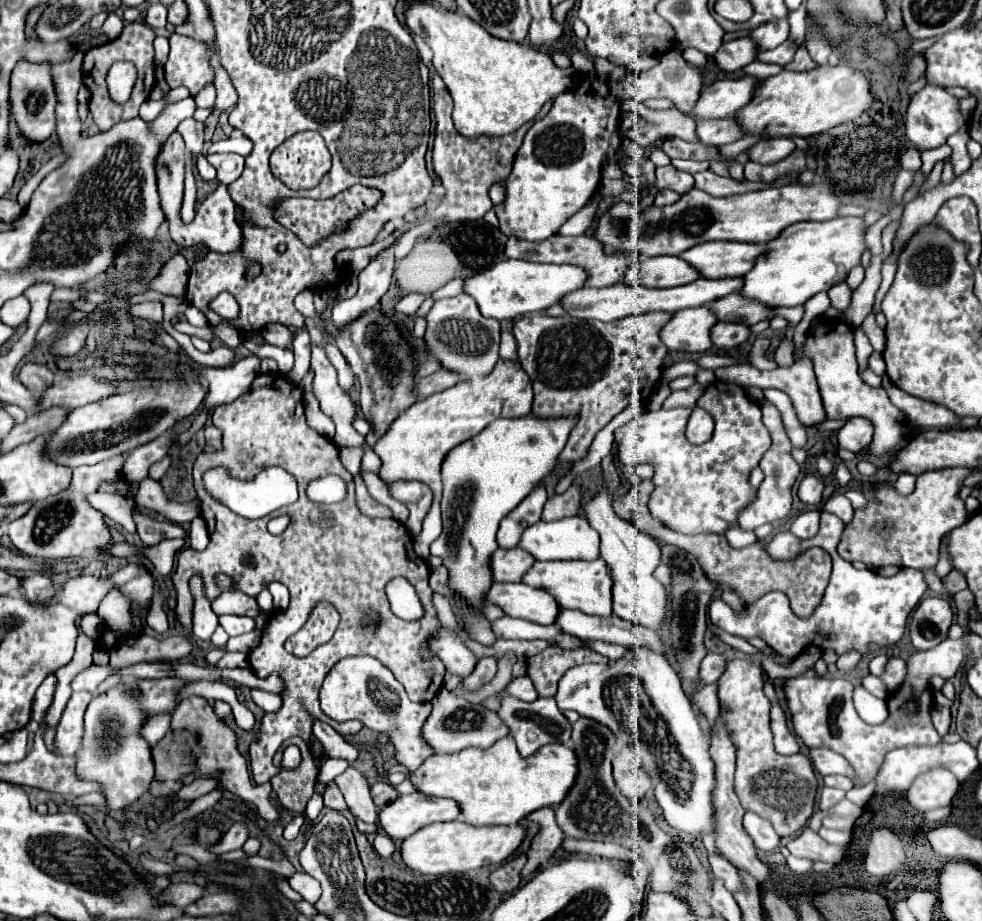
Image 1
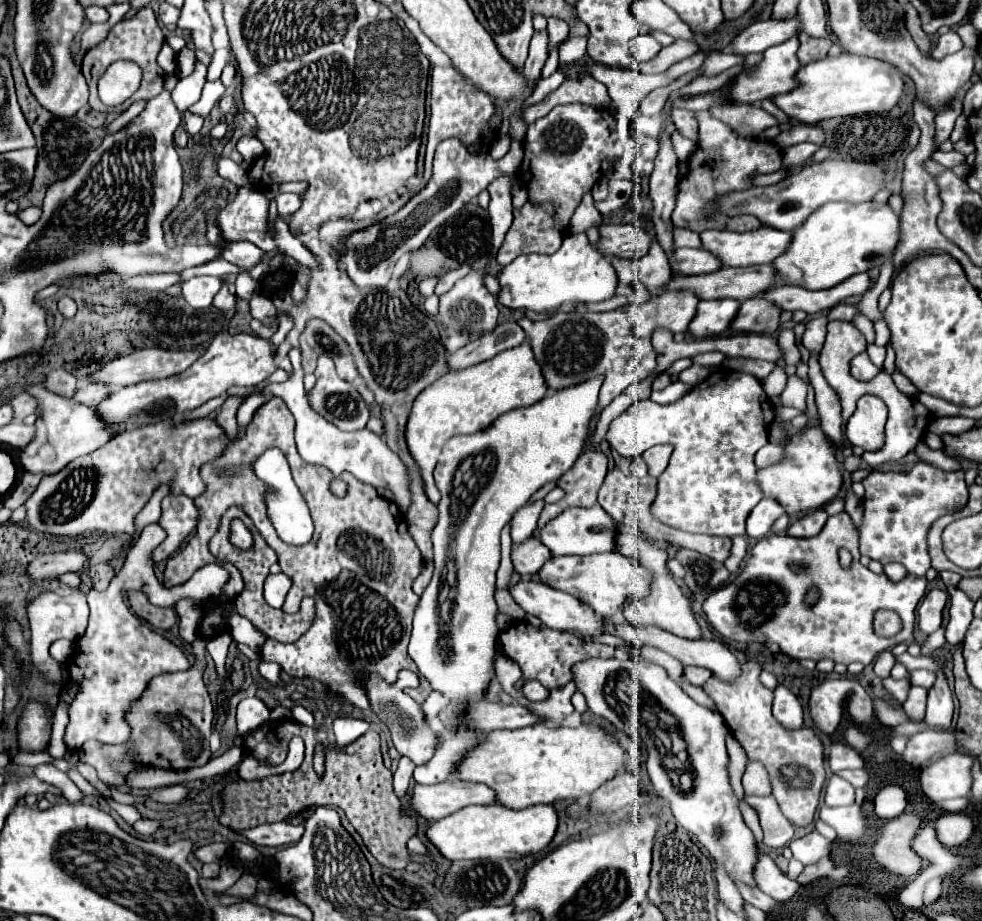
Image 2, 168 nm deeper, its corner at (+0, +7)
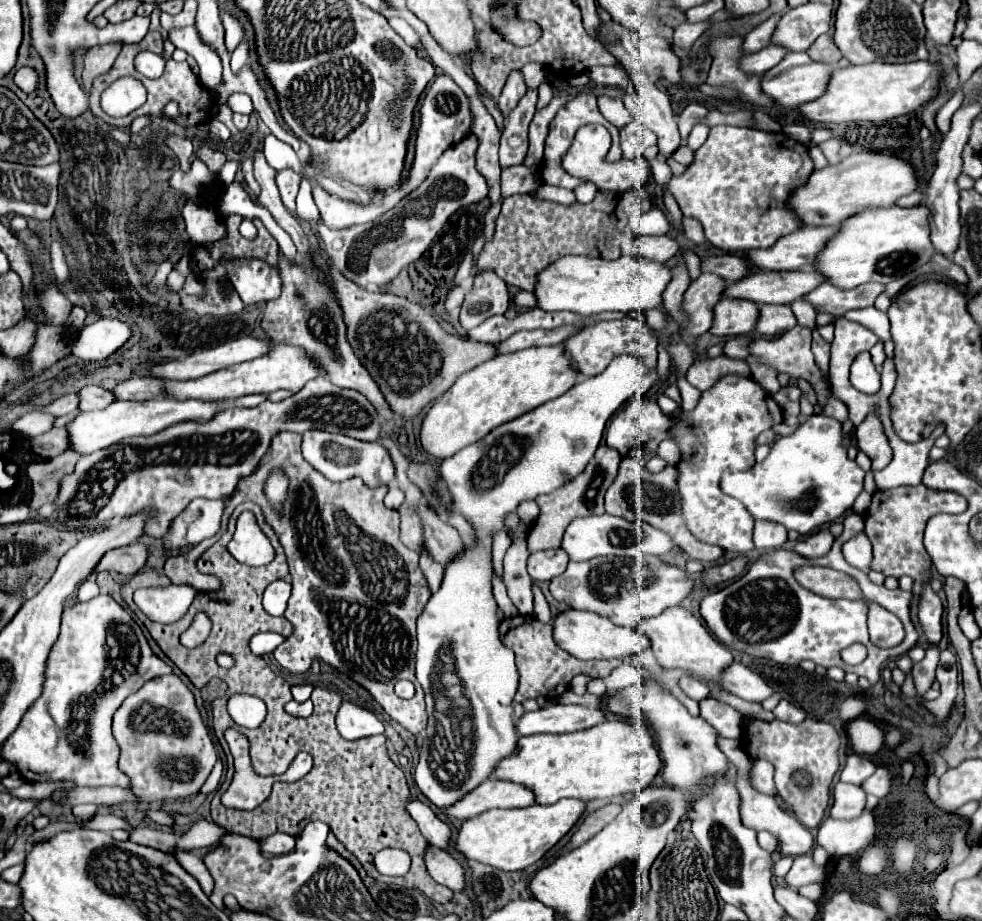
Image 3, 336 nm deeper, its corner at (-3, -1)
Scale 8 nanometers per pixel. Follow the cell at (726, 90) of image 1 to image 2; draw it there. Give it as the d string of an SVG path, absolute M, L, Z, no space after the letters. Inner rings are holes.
M791 36L789 40L785 40L783 44L779 46L773 46L769 50L765 50L765 58L755 64L753 68L749 70L743 70L735 80L733 84L729 86L729 94L727 98L735 104L757 104L773 94L779 94L779 92L789 92L791 88L795 88L795 72L799 70L799 60L795 56L799 48L799 38L797 36Z

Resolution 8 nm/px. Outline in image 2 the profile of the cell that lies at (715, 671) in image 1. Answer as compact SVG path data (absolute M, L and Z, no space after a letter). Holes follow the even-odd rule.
M685 666L685 678L695 686L703 686L711 678L711 672L699 666Z

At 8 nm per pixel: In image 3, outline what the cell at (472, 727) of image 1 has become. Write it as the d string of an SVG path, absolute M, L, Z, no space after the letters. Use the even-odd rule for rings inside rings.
M550 704L536 712L526 712L516 728L522 736L528 734L566 734L576 730L592 728L606 720L606 712L602 708L588 708L580 704Z

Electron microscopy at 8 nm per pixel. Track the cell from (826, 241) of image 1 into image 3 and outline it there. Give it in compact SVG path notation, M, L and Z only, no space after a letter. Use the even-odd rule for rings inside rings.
M926 206L914 208L868 208L844 220L842 230L820 252L814 270L822 272L828 282L838 288L856 288L866 282L888 284L920 266L934 256L928 226L930 210Z

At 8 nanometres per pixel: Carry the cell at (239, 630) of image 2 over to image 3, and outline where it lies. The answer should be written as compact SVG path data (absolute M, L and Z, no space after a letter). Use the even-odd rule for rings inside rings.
M266 632L266 634L256 634L250 640L250 648L254 654L258 656L266 656L270 652L274 652L286 638L282 634L274 634L274 632Z

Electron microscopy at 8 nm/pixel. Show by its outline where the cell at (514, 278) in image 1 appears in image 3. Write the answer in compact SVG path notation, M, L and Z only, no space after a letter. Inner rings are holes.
M566 256L540 272L536 298L542 310L568 310L580 316L592 316L606 310L620 310L624 314L632 310L660 308L662 292L672 280L672 268L646 258L620 256L618 260L600 260L586 256Z

